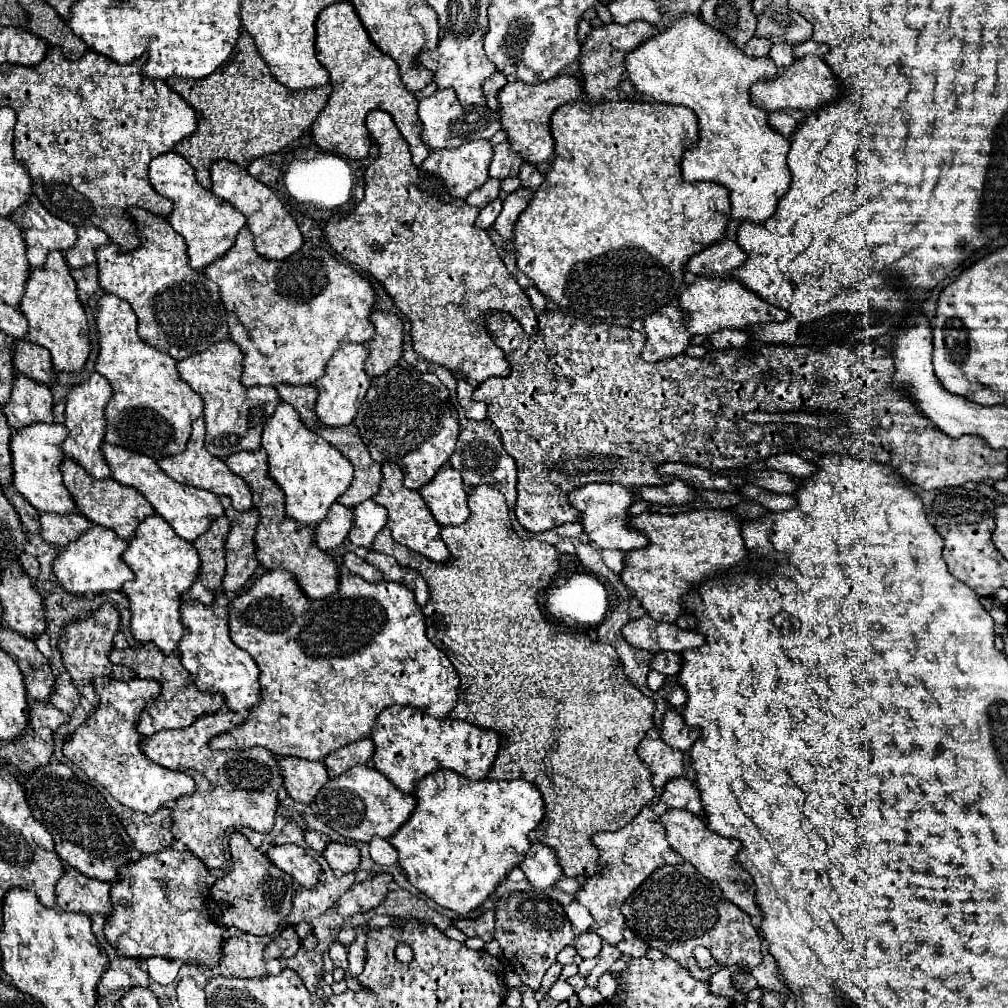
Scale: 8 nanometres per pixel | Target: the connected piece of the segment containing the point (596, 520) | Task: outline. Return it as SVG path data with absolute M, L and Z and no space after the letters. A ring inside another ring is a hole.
M586 484L582 488L576 488L568 496L570 504L580 512L580 524L584 526L584 534L592 544L596 544L600 550L610 548L610 550L622 550L630 552L636 548L646 548L648 540L640 532L632 532L628 528L628 506L636 502L636 496L620 486L620 484Z

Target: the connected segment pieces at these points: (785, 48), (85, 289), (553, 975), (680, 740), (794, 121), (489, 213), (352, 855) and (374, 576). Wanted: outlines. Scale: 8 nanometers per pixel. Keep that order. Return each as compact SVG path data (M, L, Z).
M782 42L782 44L774 44L772 50L770 50L770 58L774 60L778 72L782 74L792 62L794 62L794 56L792 56L792 46L788 42Z
M88 264L80 270L70 270L76 286L78 286L78 298L80 302L88 302L92 296L96 296L100 292L98 286L98 268L96 264Z
M552 964L552 968L544 974L544 978L542 978L542 986L540 986L540 990L536 992L536 1000L540 1002L542 998L546 998L546 992L550 990L550 986L560 978L560 970L562 970L562 964Z
M670 708L664 714L664 722L662 722L662 730L660 730L660 740L664 740L664 744L670 744L672 748L680 750L680 752L688 752L692 748L692 744L696 742L700 732L690 730L684 724L684 718Z
M786 108L786 110L770 112L770 114L768 114L768 124L774 126L774 130L778 130L782 136L788 138L804 118L806 118L806 112L804 112L804 110Z
M496 198L494 202L490 202L486 208L482 208L480 210L480 214L478 214L478 218L476 218L476 226L478 228L484 228L484 230L488 230L492 224L494 224L494 220L496 220L496 216L500 214L500 210L502 210L502 202Z
M330 842L324 850L324 858L332 870L340 872L356 872L360 864L360 852L354 844L338 844Z
M346 552L344 554L344 566L352 572L352 574L358 574L360 578L364 578L366 582L380 582L384 576L378 568L374 568L372 564L368 564L366 560L358 558L354 552Z

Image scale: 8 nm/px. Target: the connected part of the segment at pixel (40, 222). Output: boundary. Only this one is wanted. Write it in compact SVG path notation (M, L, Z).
M32 200L26 207L21 231L32 268L40 268L50 250L66 252L76 242L76 228L52 216L38 200Z

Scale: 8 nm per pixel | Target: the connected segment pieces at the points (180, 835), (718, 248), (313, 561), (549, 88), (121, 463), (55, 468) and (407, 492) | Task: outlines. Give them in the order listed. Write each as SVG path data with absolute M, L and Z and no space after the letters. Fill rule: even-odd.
M220 710L214 714L200 716L194 724L184 730L166 730L158 732L150 738L142 738L140 748L158 766L184 772L196 782L196 790L190 796L180 796L172 806L172 836L180 840L194 856L198 856L208 870L226 868L224 856L224 834L234 826L250 826L254 832L270 832L274 826L274 816L278 808L278 790L282 788L282 774L274 760L274 754L266 748L250 748L250 750L210 750L208 740L226 730L236 728L244 718L232 710Z
M724 238L718 244L704 248L686 262L686 270L696 276L732 276L746 262L746 252L732 240Z
M260 448L254 452L238 452L238 454L226 456L222 460L226 462L226 466L234 474L238 474L250 486L254 508L260 514L260 524L258 524L258 530L254 534L256 560L260 562L260 566L264 566L268 570L274 570L274 568L288 570L296 578L302 592L312 600L320 600L320 598L330 596L338 588L336 562L324 550L320 550L314 544L314 528L300 524L300 522L286 516L284 494L282 494L282 490L276 488L276 482L272 482L268 476L266 450Z
M556 76L540 84L508 82L500 92L500 124L506 132L512 152L520 154L530 164L548 162L554 158L554 140L550 136L550 116L558 106L582 100L582 82L578 76Z
M102 444L100 452L102 456L106 456L106 464L110 464L112 478L124 486L138 490L154 506L156 514L162 516L172 526L176 536L180 536L182 540L188 540L188 542L196 540L202 532L206 532L206 528L212 524L216 516L224 514L218 498L212 492L206 492L194 486L182 486L174 482L158 468L154 458L148 458L138 452L130 452L126 448L112 446L112 444Z
M34 422L26 428L18 428L12 432L10 438L12 484L40 512L42 510L58 514L76 512L74 500L66 490L66 486L62 484L62 474L60 474L60 464L64 460L60 444L66 438L66 434L68 432L62 424L46 424L46 422Z
M382 464L382 484L380 484L378 494L372 500L388 510L386 526L392 530L392 538L398 544L402 544L402 546L434 560L434 562L448 560L450 552L448 552L446 544L440 538L440 524L430 516L422 496L416 490L406 488L402 482L404 482L404 474L398 468L398 464Z

